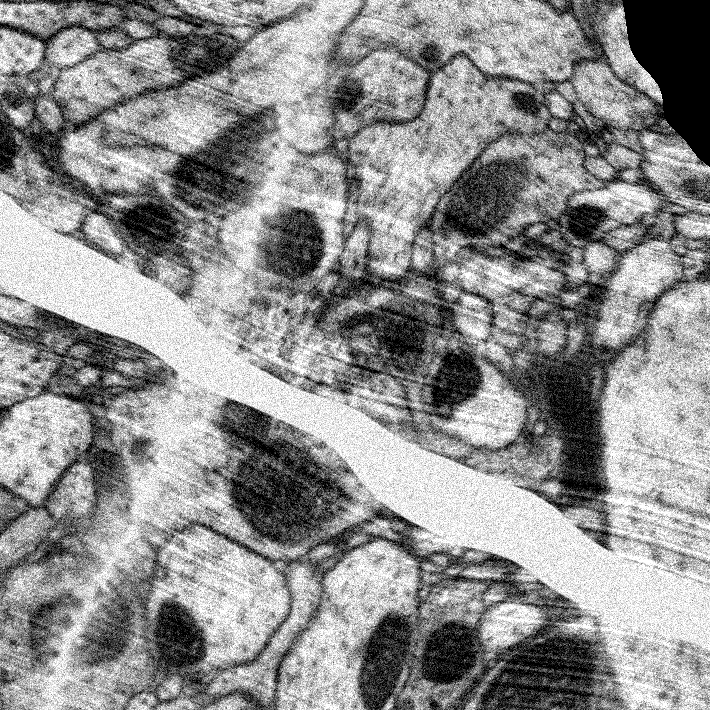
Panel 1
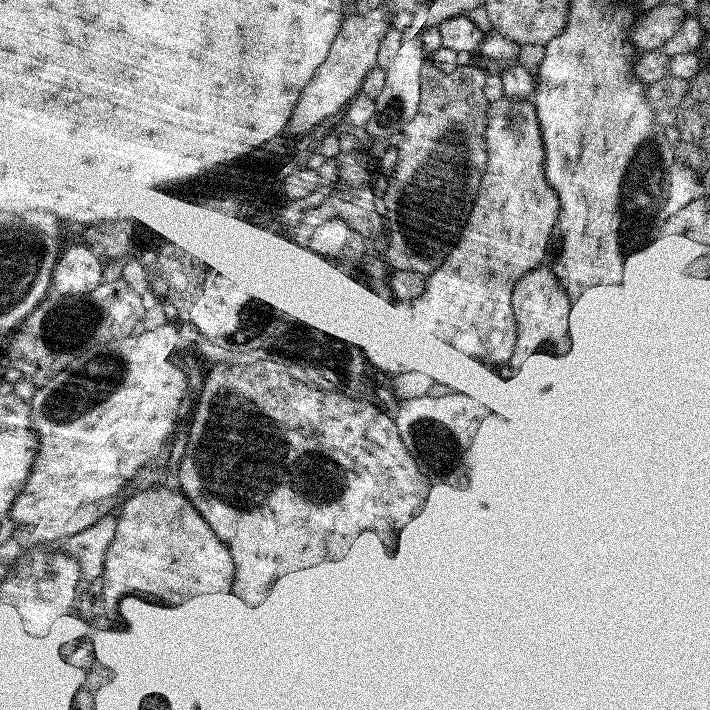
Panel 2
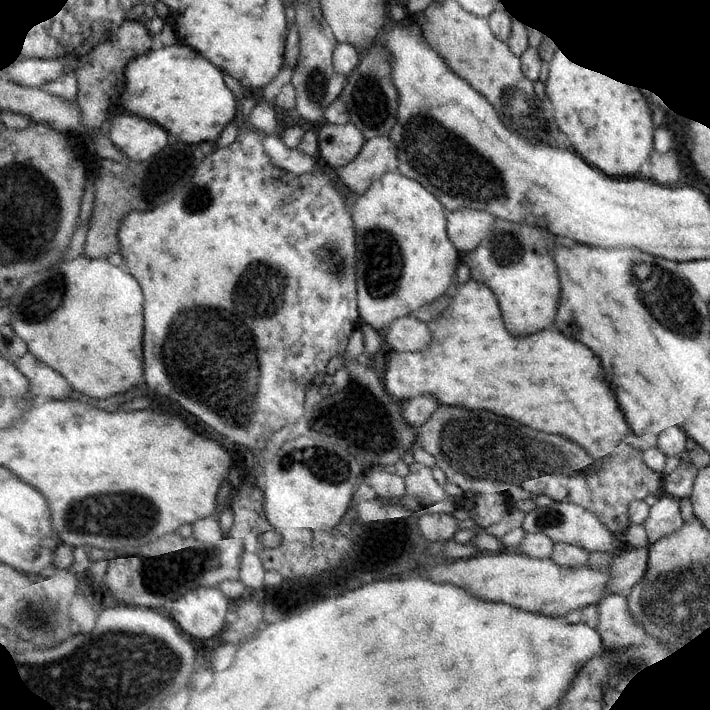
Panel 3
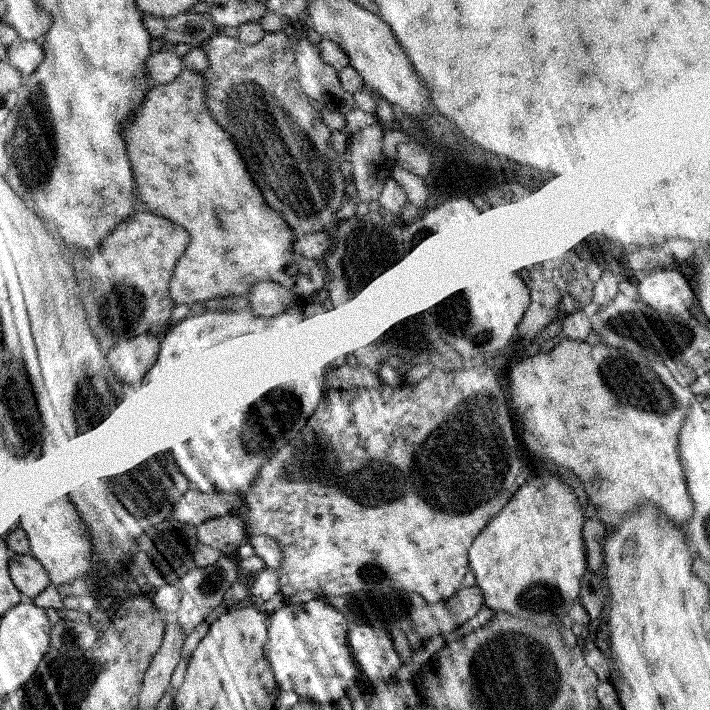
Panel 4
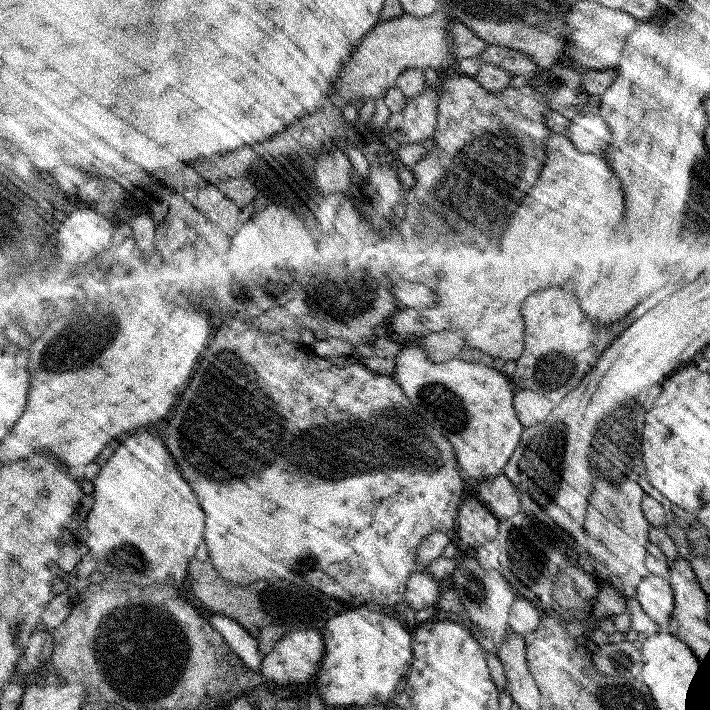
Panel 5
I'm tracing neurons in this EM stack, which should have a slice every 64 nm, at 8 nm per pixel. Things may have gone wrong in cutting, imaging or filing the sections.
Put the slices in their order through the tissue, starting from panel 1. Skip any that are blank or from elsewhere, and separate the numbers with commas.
1, 2, 3, 4, 5

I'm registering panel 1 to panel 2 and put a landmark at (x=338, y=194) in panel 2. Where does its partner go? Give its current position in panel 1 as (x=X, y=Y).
(x=518, y=294)

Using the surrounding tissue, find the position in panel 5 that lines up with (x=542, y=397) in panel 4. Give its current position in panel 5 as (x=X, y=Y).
(x=167, y=359)

